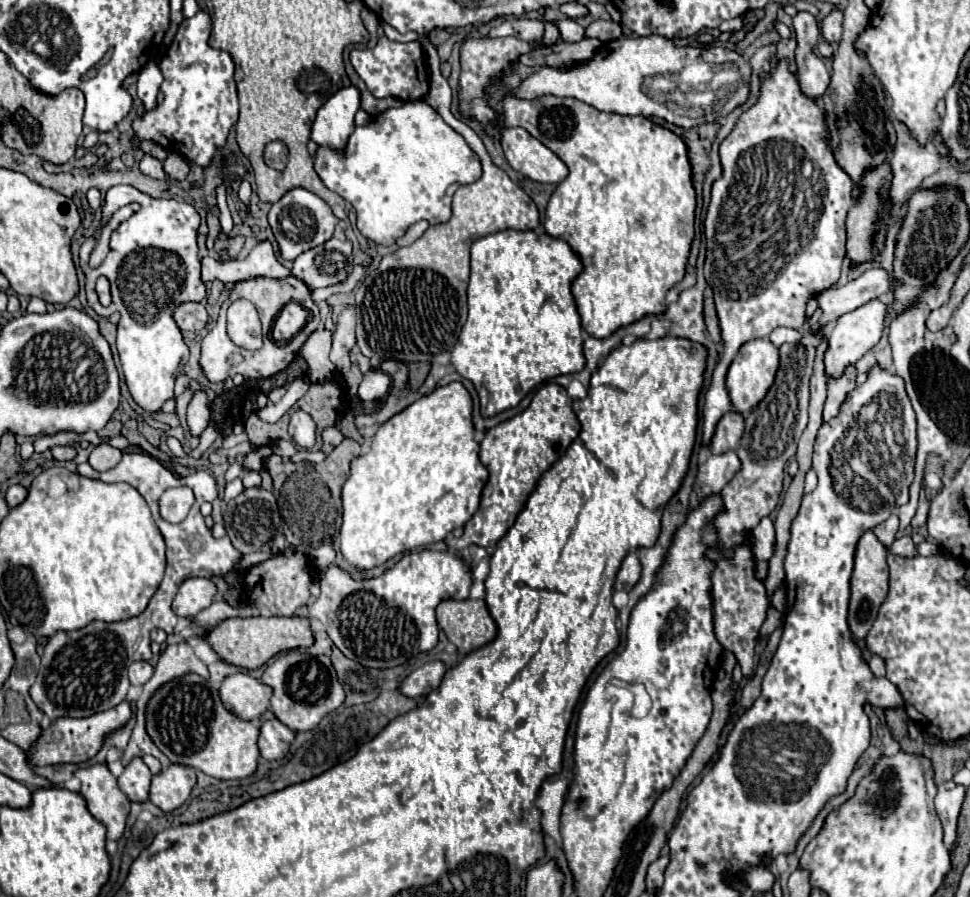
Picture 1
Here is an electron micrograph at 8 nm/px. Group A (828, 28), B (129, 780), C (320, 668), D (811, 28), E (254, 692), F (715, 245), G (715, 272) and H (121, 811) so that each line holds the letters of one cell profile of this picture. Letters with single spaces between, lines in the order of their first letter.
A
B
C
D
E
F G
H

